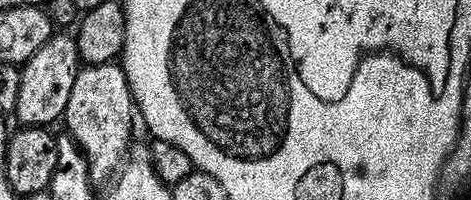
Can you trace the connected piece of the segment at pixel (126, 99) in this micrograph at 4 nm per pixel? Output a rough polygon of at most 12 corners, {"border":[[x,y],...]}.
{"border":[[86,65],[63,114],[92,167],[115,165],[133,130],[124,65]]}

